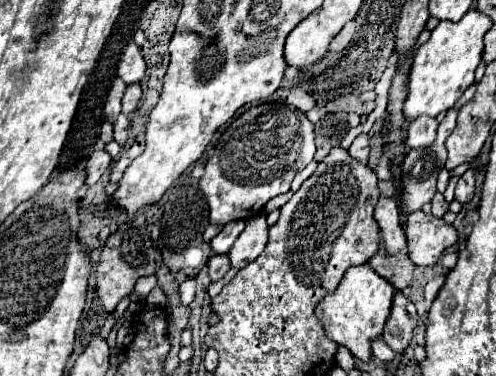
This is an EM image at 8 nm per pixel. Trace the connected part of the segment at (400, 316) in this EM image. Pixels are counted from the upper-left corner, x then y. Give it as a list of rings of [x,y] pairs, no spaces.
[[[396,292],[390,316],[388,316],[386,324],[384,324],[382,340],[394,352],[402,354],[404,348],[408,346],[410,338],[412,338],[412,330],[416,326],[416,320],[418,320],[418,314],[416,314],[416,308],[410,302],[410,298],[406,298],[402,292]]]

